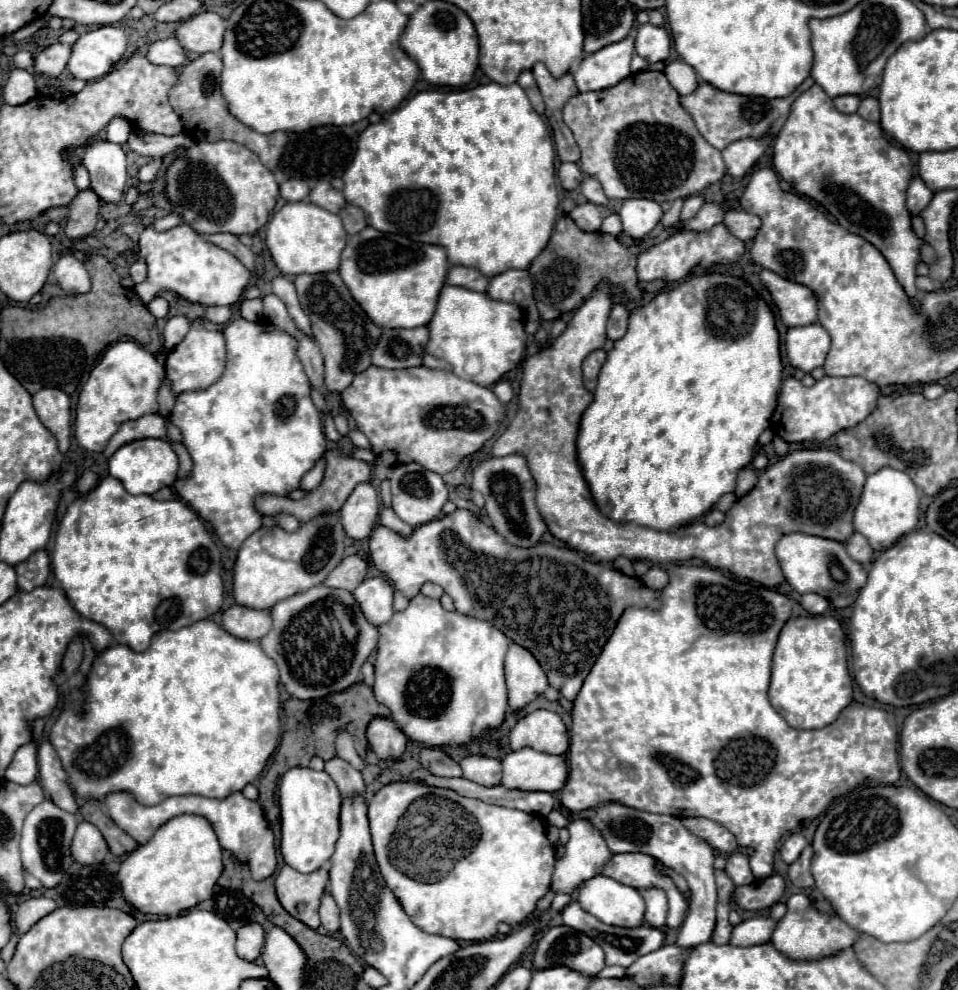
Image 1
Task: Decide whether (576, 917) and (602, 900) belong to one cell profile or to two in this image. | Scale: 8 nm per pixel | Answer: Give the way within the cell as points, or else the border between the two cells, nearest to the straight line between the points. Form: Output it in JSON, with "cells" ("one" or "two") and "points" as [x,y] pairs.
{"cells":"two","points":[[575,899],[585,912],[589,912],[590,915],[595,916],[595,918],[598,918],[605,924],[623,928],[636,928],[644,923]]}

